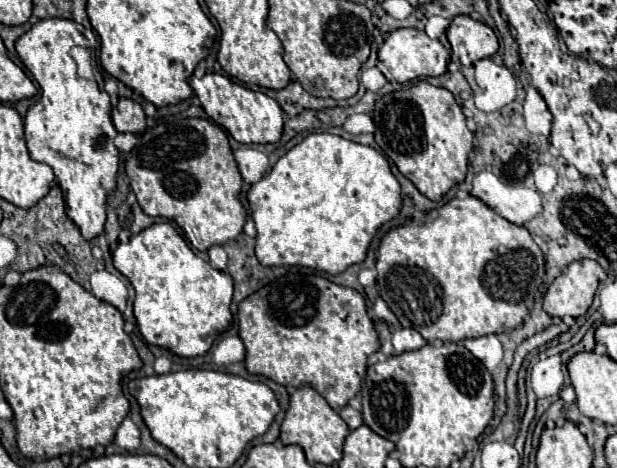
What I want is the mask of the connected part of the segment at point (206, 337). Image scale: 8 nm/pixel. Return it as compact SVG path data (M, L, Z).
M153 224L139 234L131 236L113 252L113 266L133 284L135 288L135 318L141 336L155 346L167 348L183 358L203 356L213 342L233 323L230 306L233 298L233 280L225 270L211 266L211 260L201 260L183 236L171 224Z

